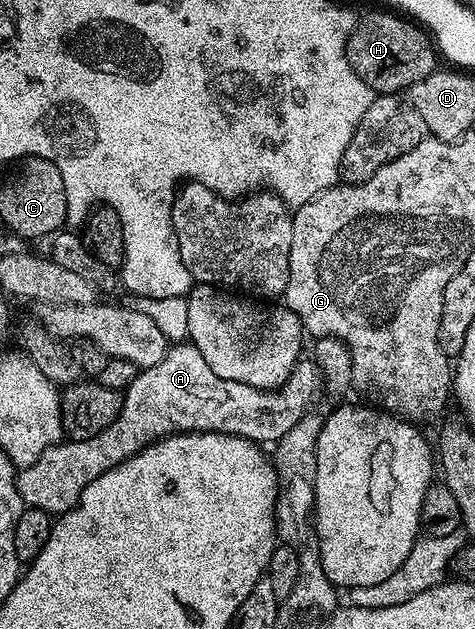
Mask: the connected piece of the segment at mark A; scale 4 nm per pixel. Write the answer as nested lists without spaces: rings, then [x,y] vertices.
[[[191,342],[185,344],[174,343],[163,358],[163,362],[155,362],[155,366],[143,368],[138,371],[135,382],[125,389],[121,401],[121,409],[115,422],[95,438],[86,440],[66,439],[59,444],[53,444],[31,466],[20,469],[17,474],[17,489],[21,495],[22,505],[38,508],[50,514],[69,512],[81,500],[83,490],[99,474],[107,474],[115,466],[127,462],[131,457],[144,450],[156,440],[165,436],[176,436],[190,432],[218,432],[242,436],[262,446],[276,445],[278,440],[306,415],[309,403],[317,396],[317,380],[319,384],[319,369],[316,363],[301,362],[296,365],[295,371],[287,378],[282,388],[270,390],[247,386],[243,382],[231,382],[227,378],[219,378],[211,366],[203,359],[203,354]]]

